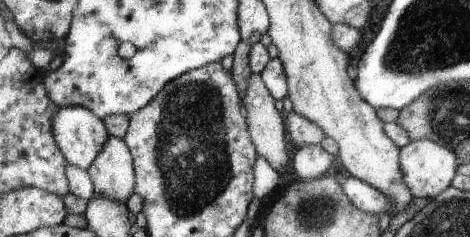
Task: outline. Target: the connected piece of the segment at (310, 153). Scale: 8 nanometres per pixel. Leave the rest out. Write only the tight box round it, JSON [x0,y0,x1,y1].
[293,144,334,180]

